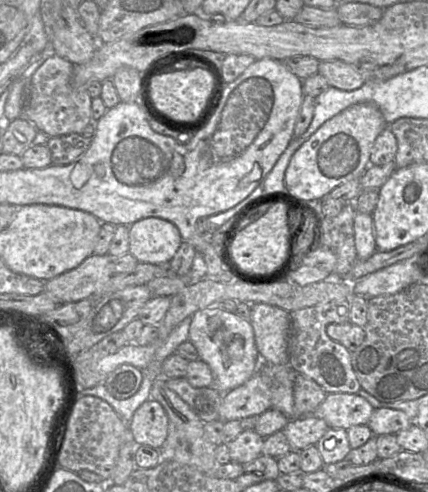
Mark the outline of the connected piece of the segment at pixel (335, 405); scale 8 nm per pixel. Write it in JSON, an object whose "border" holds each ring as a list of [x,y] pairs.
{"border":[[[327,393],[324,401],[305,416],[323,419],[329,428],[349,429],[355,425],[366,425],[374,407],[359,394]]]}

